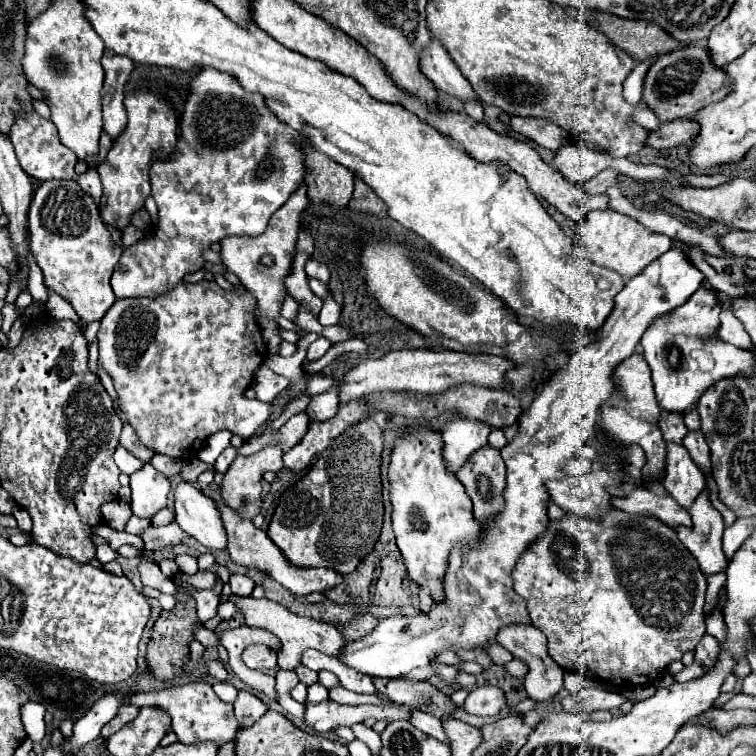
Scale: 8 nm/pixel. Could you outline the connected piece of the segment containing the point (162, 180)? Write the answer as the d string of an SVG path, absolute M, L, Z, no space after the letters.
M204 67L200 69L194 79L190 81L190 95L184 103L184 113L180 117L180 141L184 141L186 145L176 145L174 151L168 155L168 161L154 161L152 167L150 167L150 189L152 189L152 197L158 205L158 225L156 225L156 231L152 237L142 237L140 241L136 241L132 247L124 249L122 251L122 257L120 261L116 263L114 267L114 273L112 273L112 279L110 279L110 285L112 285L112 291L118 299L128 299L128 297L158 297L158 295L166 295L172 287L176 287L184 275L188 273L196 273L204 267L204 249L208 249L212 243L218 243L220 239L224 237L230 237L230 235L260 235L266 231L266 225L268 225L268 219L274 211L278 211L286 201L288 197L300 187L300 183L304 181L304 173L306 173L306 165L304 165L304 147L310 145L310 141L296 129L290 129L286 123L282 123L272 111L270 107L266 105L264 97L260 93L248 93L242 89L242 85L238 83L236 77L232 77L230 73L220 73L212 67Z

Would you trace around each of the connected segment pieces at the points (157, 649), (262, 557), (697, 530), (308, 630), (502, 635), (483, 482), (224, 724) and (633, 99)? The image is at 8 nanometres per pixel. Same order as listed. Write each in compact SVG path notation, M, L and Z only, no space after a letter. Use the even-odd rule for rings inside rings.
M198 571L196 575L184 575L184 573L178 573L172 577L174 585L176 585L176 605L174 609L170 611L162 611L160 617L154 621L152 625L152 635L150 635L150 643L148 643L148 651L146 651L146 665L148 665L148 673L152 679L160 681L160 683L166 683L166 681L172 681L176 679L176 675L182 675L184 673L184 663L186 663L186 657L190 653L190 643L194 641L194 625L200 623L198 617L196 617L196 605L194 605L194 599L184 591L182 585L190 585L194 589L210 589L214 587L216 583L216 575L214 573L204 573L204 571Z
M224 501L216 503L216 507L218 507L218 511L222 515L222 523L228 531L228 553L234 563L240 563L244 567L254 567L254 569L268 573L274 581L284 585L294 595L308 595L314 591L324 593L324 591L334 589L342 583L344 577L340 573L336 573L334 569L296 569L294 565L288 565L288 561L284 561L284 555L280 555L280 549L276 549L276 545L272 543L272 539L262 529L258 529L250 519L240 517Z
M706 487L696 501L690 507L690 515L692 515L692 527L678 527L678 539L684 543L684 547L698 559L702 573L708 577L712 573L724 571L728 561L724 557L722 551L722 533L724 533L724 521L718 509L714 509L714 505L710 503L710 489Z
M232 595L230 599L238 605L238 611L244 613L248 625L264 627L264 629L272 631L274 635L278 635L282 639L282 651L280 651L280 659L278 659L280 669L296 669L298 663L300 663L300 657L302 657L302 653L306 649L316 649L316 651L322 651L322 653L326 653L330 657L340 657L340 651L344 647L344 639L340 637L340 633L330 623L294 615L286 607L282 607L282 605L274 603L274 601L268 601L264 597L254 599L254 597L234 597Z
M510 625L500 629L496 643L508 649L516 659L528 665L528 675L524 677L524 687L530 699L534 701L548 701L562 689L562 669L554 663L554 659L546 651L546 637L534 625Z
M484 445L484 449L478 449L468 457L456 475L474 503L476 521L484 527L486 521L504 507L502 491L506 485L506 467L500 451Z
M186 683L162 691L152 691L152 693L134 693L130 697L129 704L136 707L160 707L164 709L170 719L172 719L172 731L176 733L178 741L184 745L194 745L194 743L214 743L216 747L222 747L224 743L232 741L238 731L238 721L232 713L232 705L224 703L218 699L214 693L212 685L208 683Z
M626 79L624 81L624 101L630 105L638 105L642 99L642 81L644 79Z

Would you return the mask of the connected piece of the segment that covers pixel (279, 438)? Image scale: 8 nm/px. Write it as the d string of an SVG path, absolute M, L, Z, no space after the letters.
M294 415L278 431L266 431L262 437L250 439L248 445L244 445L244 449L248 449L248 455L252 455L256 449L262 449L264 445L276 441L276 443L280 443L280 447L284 451L288 451L304 437L306 431L308 431L308 417L306 415Z

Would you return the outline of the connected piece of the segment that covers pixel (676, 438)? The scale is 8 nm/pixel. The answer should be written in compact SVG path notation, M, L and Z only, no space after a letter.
M662 413L660 429L664 433L664 441L668 441L668 443L682 443L682 439L688 433L682 417L668 417L668 413Z

